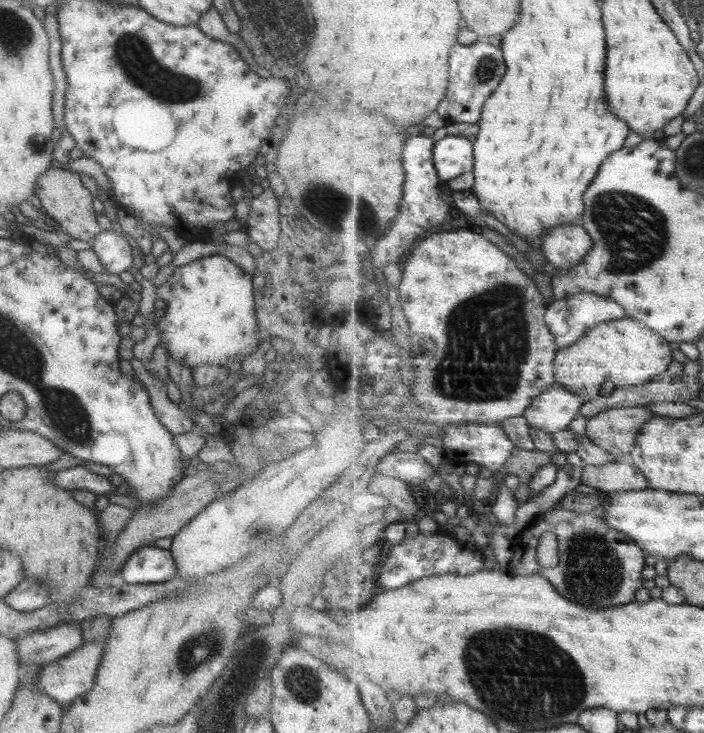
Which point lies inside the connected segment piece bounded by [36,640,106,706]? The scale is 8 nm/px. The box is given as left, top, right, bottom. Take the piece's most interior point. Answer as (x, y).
(73, 675)

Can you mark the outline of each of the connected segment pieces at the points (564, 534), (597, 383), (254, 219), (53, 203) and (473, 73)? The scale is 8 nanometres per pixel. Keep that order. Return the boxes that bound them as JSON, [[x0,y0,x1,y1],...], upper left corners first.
[[512,507,646,608],[555,317,674,402],[245,187,281,251],[35,166,103,244],[438,39,508,123]]

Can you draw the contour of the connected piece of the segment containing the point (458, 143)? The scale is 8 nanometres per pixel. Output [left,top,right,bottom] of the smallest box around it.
[435,134,475,180]

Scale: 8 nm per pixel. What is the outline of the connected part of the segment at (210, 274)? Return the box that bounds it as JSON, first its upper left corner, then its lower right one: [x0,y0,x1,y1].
[155,254,260,369]

